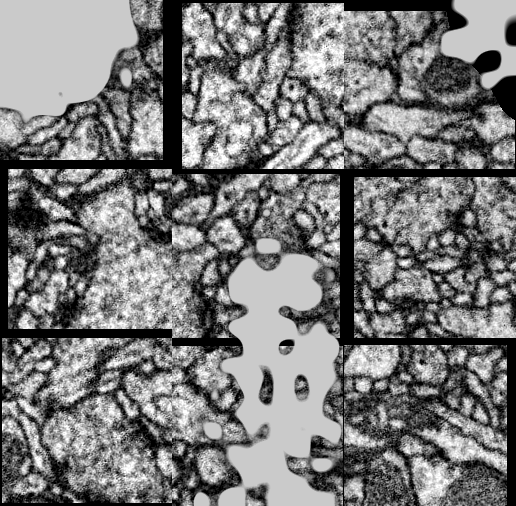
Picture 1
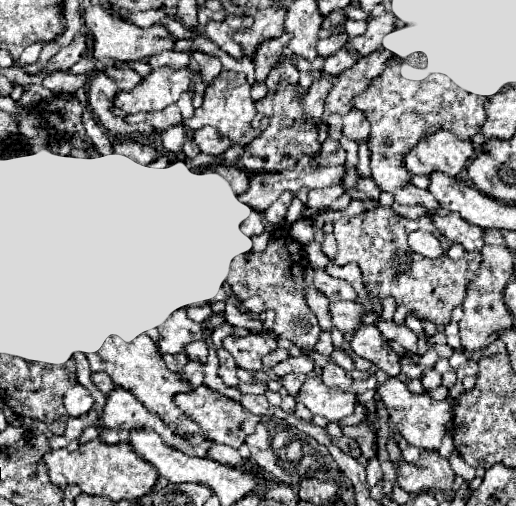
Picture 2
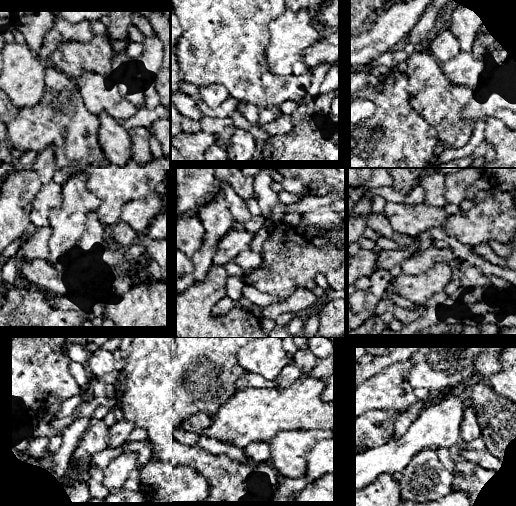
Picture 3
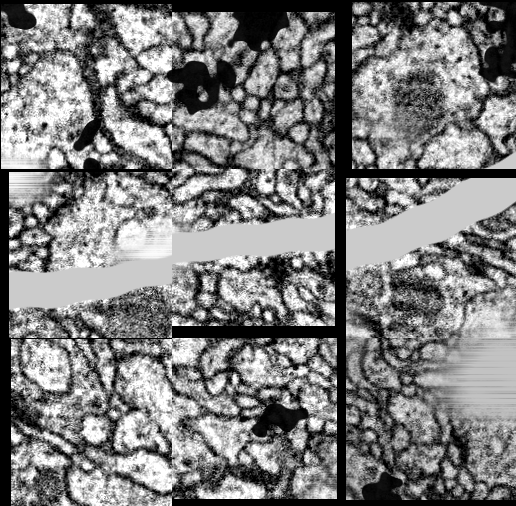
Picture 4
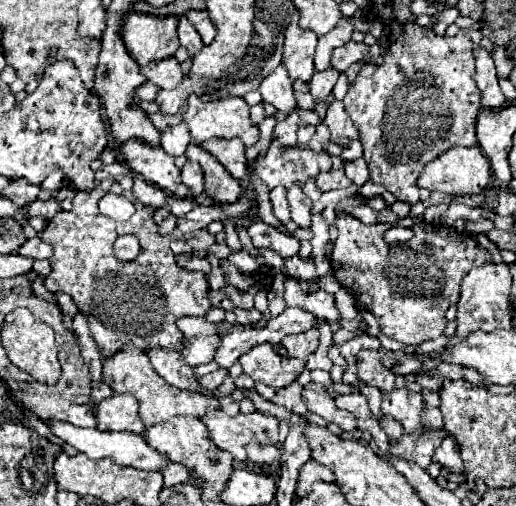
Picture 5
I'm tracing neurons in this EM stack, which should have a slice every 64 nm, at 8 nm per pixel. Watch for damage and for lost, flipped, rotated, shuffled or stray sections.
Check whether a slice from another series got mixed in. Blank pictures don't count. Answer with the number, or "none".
none

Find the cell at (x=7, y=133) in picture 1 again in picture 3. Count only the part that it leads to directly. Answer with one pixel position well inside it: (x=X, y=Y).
(x=2, y=220)

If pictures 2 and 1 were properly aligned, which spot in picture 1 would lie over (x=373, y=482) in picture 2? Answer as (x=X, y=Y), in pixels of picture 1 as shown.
(x=458, y=408)

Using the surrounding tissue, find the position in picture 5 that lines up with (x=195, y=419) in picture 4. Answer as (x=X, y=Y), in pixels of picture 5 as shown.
(x=198, y=408)

